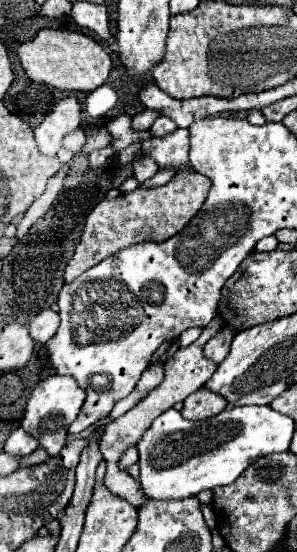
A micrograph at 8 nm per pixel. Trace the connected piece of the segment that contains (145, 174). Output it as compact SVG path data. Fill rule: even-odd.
M141 156L139 160L133 162L133 178L137 178L139 184L149 180L155 172L157 172L157 164L153 160L149 160L147 156Z

